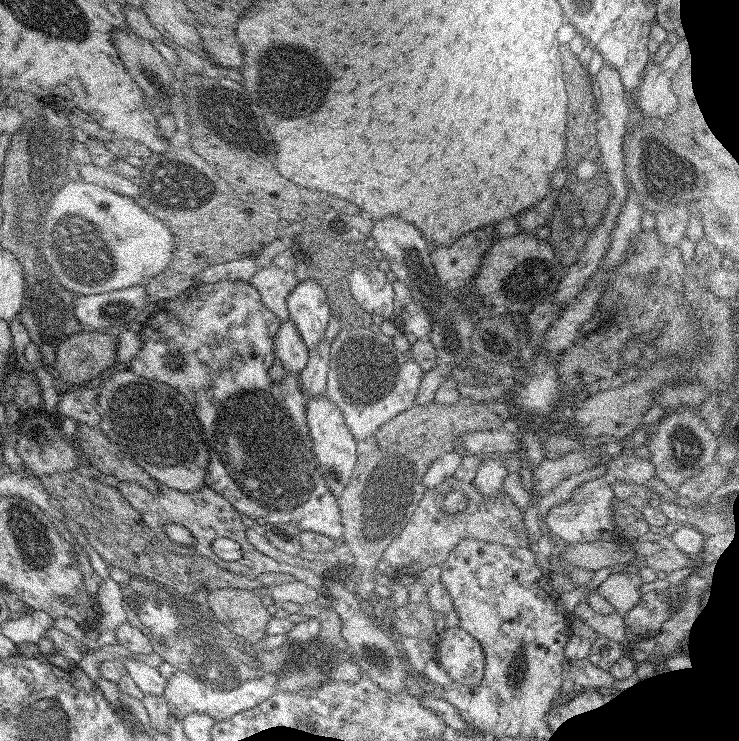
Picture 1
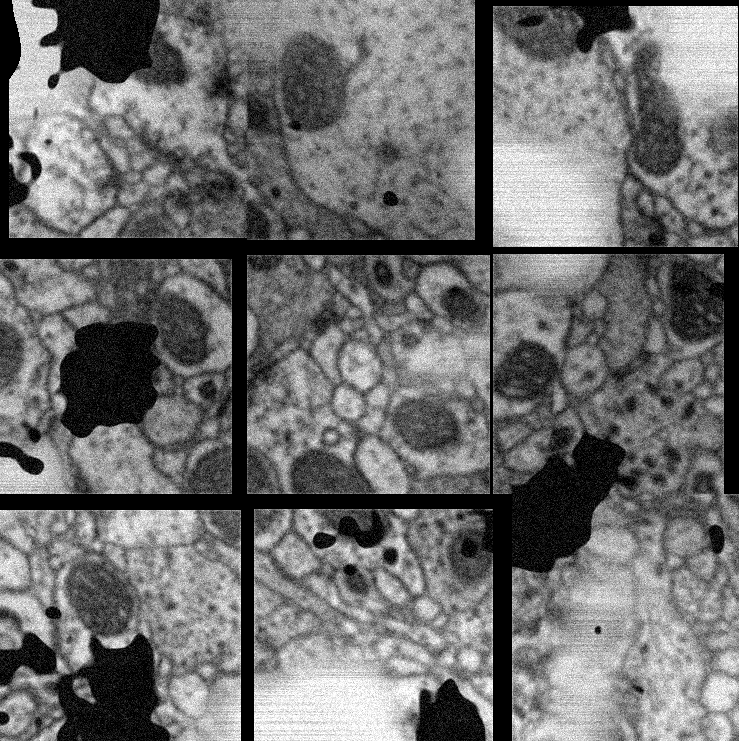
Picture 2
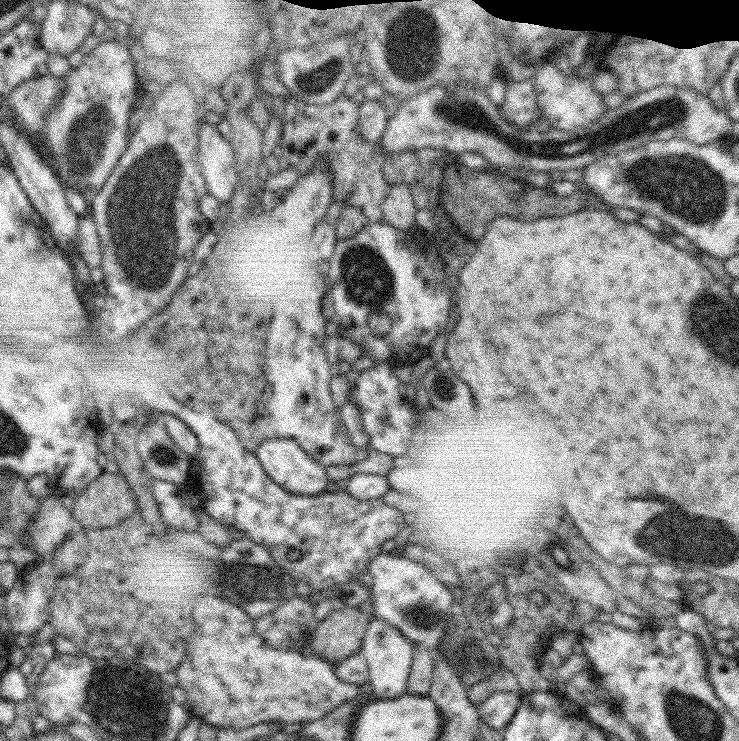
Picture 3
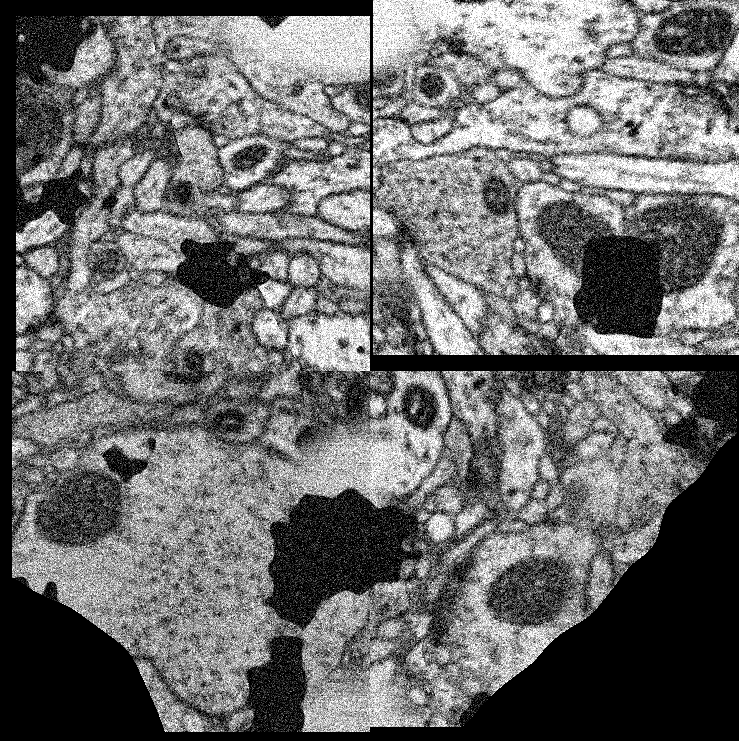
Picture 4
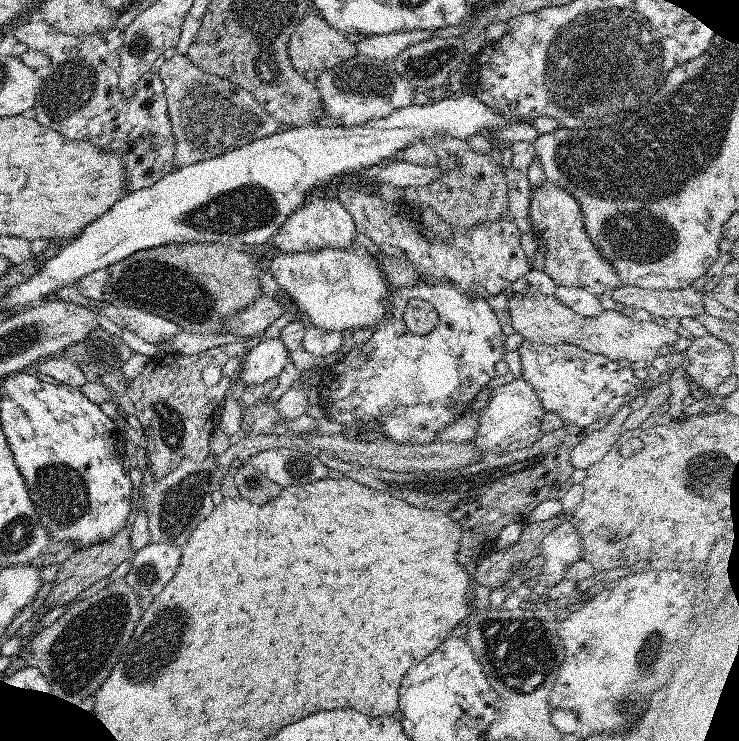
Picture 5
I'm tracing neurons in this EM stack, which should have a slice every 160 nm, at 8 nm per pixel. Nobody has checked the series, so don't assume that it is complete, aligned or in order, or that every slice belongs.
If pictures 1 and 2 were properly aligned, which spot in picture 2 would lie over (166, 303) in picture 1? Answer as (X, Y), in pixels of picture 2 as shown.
(252, 377)

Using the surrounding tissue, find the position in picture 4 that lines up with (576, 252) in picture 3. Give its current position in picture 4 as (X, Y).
(321, 639)

